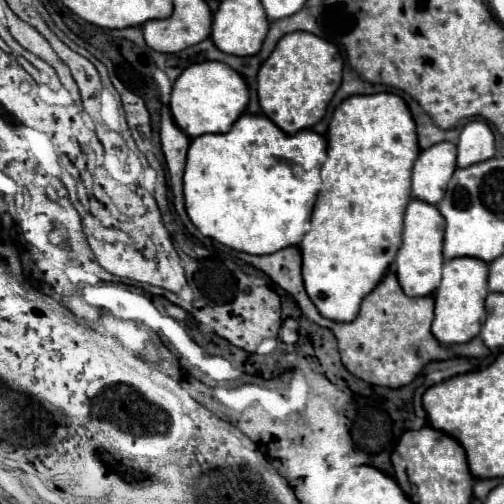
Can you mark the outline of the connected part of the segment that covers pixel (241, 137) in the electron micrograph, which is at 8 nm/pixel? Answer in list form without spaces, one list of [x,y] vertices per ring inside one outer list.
[[[242,114],[226,134],[204,134],[190,142],[184,198],[192,224],[208,238],[246,254],[272,254],[288,246],[298,246],[306,234],[312,206],[320,190],[320,168],[326,160],[326,140],[312,132],[300,130],[294,136],[284,134],[264,116]]]

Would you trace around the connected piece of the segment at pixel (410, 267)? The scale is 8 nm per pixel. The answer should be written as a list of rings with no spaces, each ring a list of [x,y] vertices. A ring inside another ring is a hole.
[[[412,198],[406,208],[406,216],[404,216],[402,246],[394,262],[398,282],[406,296],[430,296],[440,286],[440,270],[444,262],[442,240],[444,240],[444,218],[440,218],[438,208]]]

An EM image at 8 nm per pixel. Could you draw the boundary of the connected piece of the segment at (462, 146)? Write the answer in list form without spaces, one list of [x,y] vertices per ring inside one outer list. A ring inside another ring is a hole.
[[[482,120],[468,122],[458,140],[458,166],[464,168],[476,162],[484,162],[492,158],[494,152],[494,134],[490,126]]]

